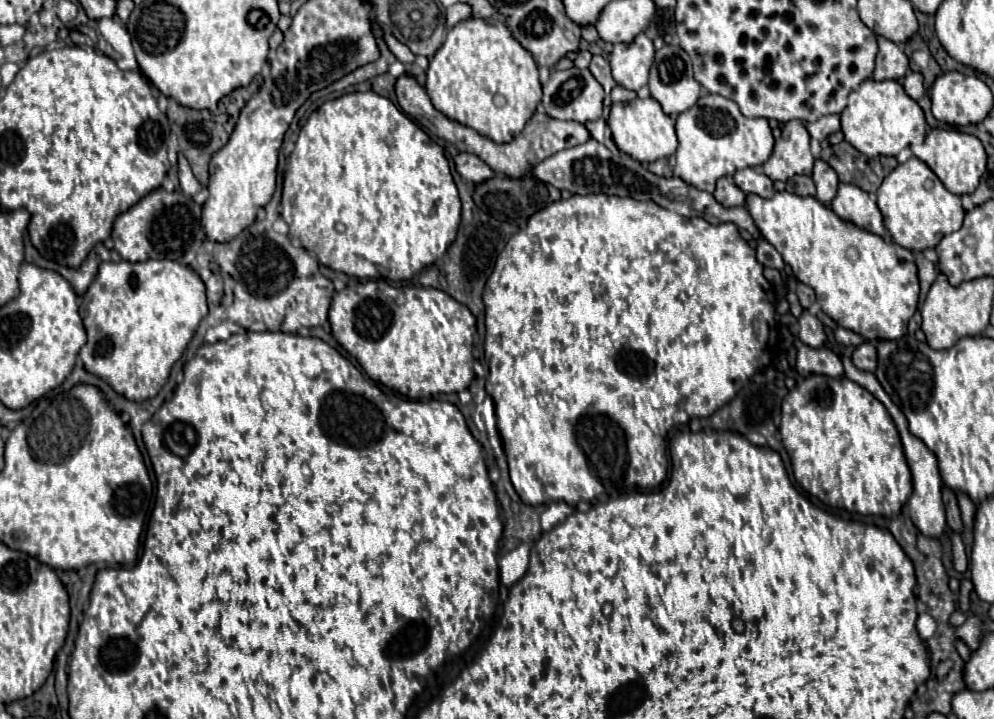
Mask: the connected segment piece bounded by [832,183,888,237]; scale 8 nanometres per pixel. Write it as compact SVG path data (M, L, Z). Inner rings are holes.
M840 183L838 195L832 201L832 211L844 221L852 221L854 225L858 225L862 231L888 237L876 201L856 185Z

